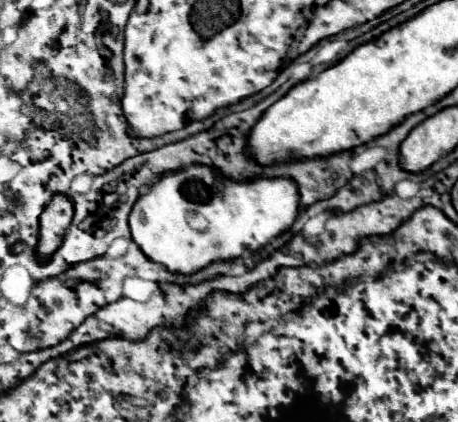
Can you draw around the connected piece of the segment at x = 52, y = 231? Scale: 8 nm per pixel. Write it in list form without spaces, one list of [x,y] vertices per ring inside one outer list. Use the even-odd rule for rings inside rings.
[[[57,193],[51,203],[45,207],[45,211],[41,213],[41,229],[39,229],[39,245],[37,245],[37,255],[41,257],[49,257],[53,255],[61,241],[63,241],[63,233],[65,229],[71,225],[73,219],[73,203],[67,195]]]

